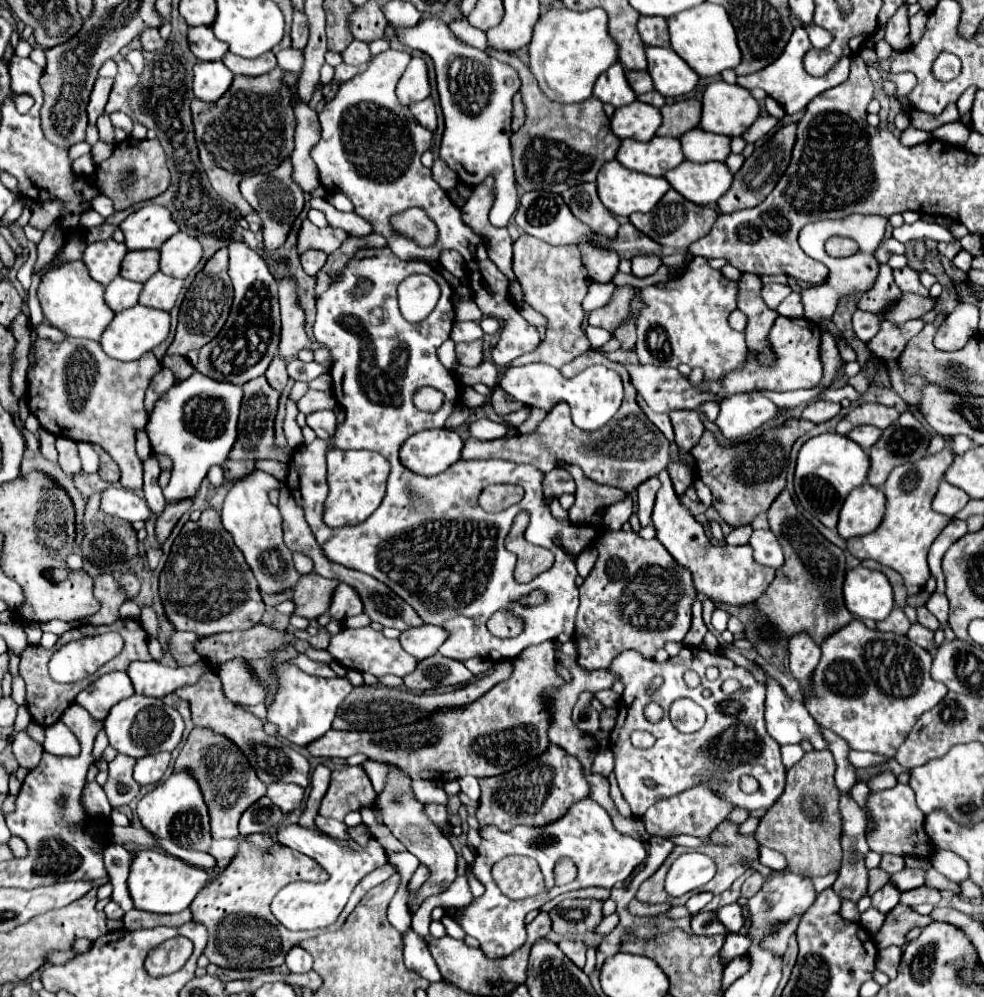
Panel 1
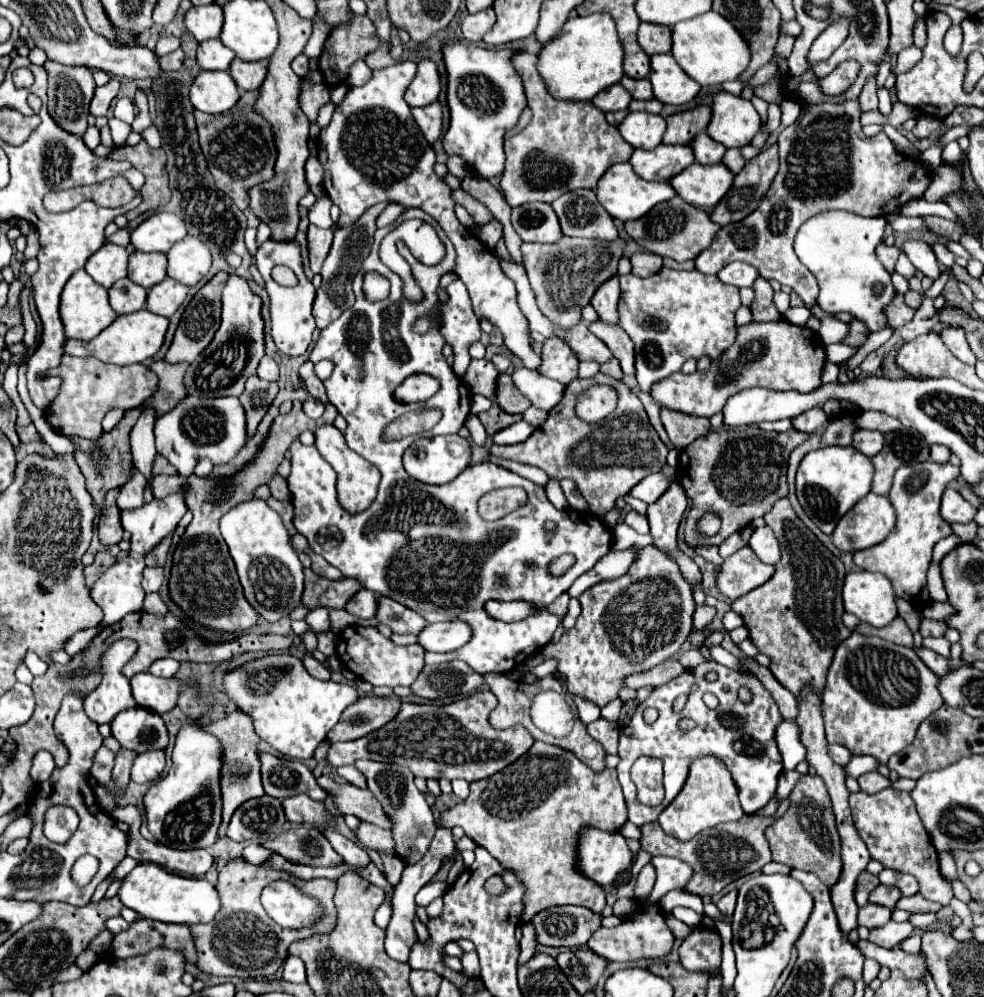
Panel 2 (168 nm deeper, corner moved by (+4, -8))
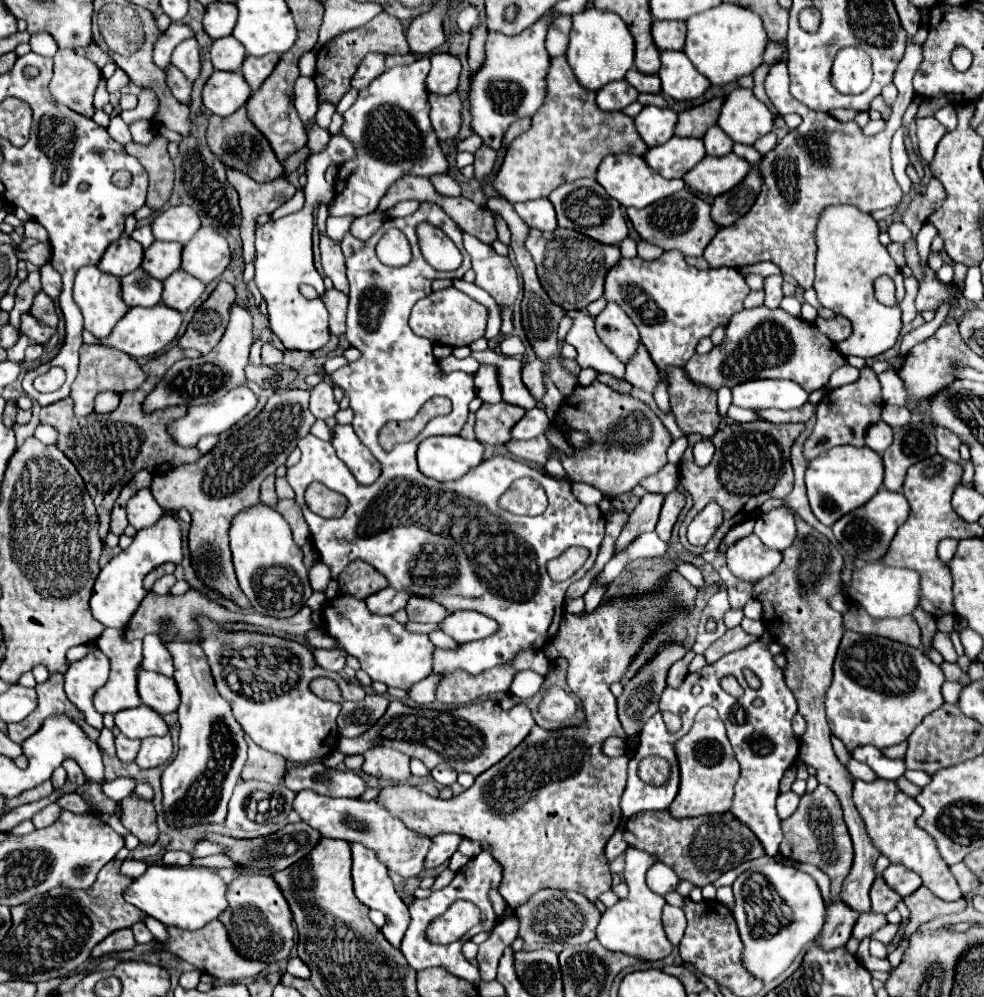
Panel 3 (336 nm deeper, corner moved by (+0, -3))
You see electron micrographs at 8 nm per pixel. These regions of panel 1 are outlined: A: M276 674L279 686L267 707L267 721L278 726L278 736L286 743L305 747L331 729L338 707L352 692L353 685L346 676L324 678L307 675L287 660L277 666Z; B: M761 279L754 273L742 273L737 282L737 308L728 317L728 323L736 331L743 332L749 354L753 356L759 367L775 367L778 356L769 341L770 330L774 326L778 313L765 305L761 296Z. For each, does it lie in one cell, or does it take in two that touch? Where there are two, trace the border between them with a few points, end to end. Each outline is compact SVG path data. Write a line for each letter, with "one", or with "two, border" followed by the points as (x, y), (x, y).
A: one
B: two, border (737, 307), (746, 318), (743, 332)

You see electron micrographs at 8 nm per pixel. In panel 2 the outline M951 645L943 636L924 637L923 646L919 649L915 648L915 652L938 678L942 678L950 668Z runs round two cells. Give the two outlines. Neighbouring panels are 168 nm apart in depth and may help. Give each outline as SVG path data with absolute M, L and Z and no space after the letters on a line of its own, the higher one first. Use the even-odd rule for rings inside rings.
M924 637L923 638L923 647L931 649L935 653L938 653L944 656L948 661L951 660L951 646L952 644L947 641L945 637L933 638L933 637Z
M921 647L919 649L915 648L916 654L922 659L922 662L934 672L938 678L942 678L947 674L950 668L950 661L948 661L944 656L935 653L931 649L926 647Z

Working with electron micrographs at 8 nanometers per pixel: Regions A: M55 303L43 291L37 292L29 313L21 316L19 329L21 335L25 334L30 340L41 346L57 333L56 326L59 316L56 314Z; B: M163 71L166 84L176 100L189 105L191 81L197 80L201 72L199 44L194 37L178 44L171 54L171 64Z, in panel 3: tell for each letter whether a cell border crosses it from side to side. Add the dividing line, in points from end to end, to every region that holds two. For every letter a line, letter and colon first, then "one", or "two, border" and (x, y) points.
A: two, border (28, 313), (40, 322), (55, 327)
B: two, border (171, 62), (181, 71), (190, 81)

